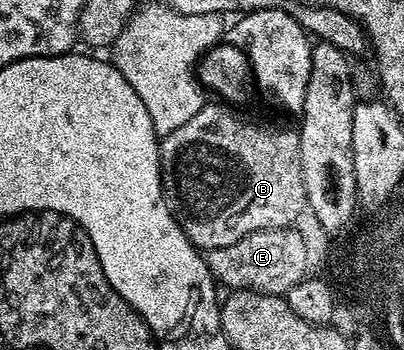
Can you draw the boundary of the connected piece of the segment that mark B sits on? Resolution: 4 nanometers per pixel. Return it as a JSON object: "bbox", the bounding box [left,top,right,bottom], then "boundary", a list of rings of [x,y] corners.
{"bbox":[159,103,306,251],"boundary":[[[206,103],[203,105],[200,111],[188,123],[182,125],[180,130],[172,131],[170,134],[166,134],[159,138],[160,143],[160,182],[164,188],[164,201],[168,204],[168,210],[172,212],[172,216],[179,220],[180,226],[184,228],[184,233],[190,240],[192,244],[196,246],[197,249],[201,251],[207,251],[210,249],[221,249],[222,247],[230,247],[230,243],[238,243],[238,239],[242,239],[246,235],[251,233],[257,233],[263,229],[282,229],[293,224],[292,220],[299,215],[300,212],[305,212],[306,209],[306,198],[304,196],[304,180],[300,174],[300,134],[295,128],[283,129],[280,125],[263,125],[260,121],[251,121],[248,117],[243,117],[243,112],[237,111],[231,104],[227,103],[217,103],[218,105],[212,105],[212,103]]]}

